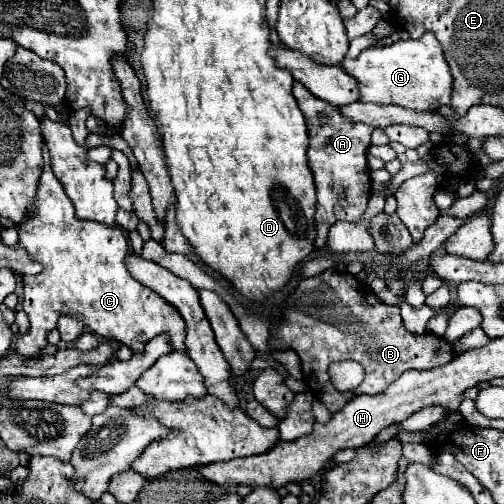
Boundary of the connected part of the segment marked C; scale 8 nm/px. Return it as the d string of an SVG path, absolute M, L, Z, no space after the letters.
M49 162L39 180L35 206L35 212L19 226L19 244L29 250L31 258L43 264L45 270L39 276L23 276L25 296L21 308L29 316L31 330L15 342L15 350L25 356L41 354L41 348L47 346L49 330L53 330L59 316L65 314L81 320L93 334L131 348L133 354L143 354L145 344L161 332L169 336L175 352L187 352L185 320L179 310L129 274L123 262L129 248L123 232L117 226L77 220L73 204Z

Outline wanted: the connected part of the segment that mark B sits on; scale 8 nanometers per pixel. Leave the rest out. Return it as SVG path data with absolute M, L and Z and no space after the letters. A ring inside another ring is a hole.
M325 270L325 272L317 274L317 276L305 278L297 286L297 290L289 296L289 300L285 304L287 316L285 316L283 324L281 324L281 328L275 330L275 336L285 340L287 346L299 354L305 384L329 408L331 414L339 412L343 408L343 402L353 398L353 392L337 392L335 386L331 384L327 368L335 360L357 360L359 364L363 364L365 380L361 382L361 388L369 388L369 394L377 394L377 392L383 392L391 382L395 382L395 378L399 378L405 370L443 366L443 364L451 362L453 356L455 356L453 354L455 350L453 350L453 346L447 340L443 340L443 338L439 338L439 336L435 336L431 332L425 332L421 336L415 336L415 334L407 332L397 306L385 306L385 304L367 304L367 306L359 306L357 304L357 306L351 306L351 302L347 302L347 300L359 302L357 290L365 290L365 284L359 282L355 276L351 276L349 272ZM337 300L345 302L347 306L351 306L351 310L343 310Z

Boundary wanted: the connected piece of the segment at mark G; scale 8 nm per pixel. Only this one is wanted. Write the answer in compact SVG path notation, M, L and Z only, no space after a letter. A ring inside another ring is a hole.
M423 34L419 40L399 40L391 46L371 46L367 50L363 50L357 58L345 58L339 64L349 76L353 76L359 84L359 102L373 102L373 104L397 104L415 112L429 112L429 110L437 110L437 106L441 104L449 104L451 102L451 90L453 90L453 82L451 82L451 72L449 66L443 58L443 48L439 46L437 38L433 34Z

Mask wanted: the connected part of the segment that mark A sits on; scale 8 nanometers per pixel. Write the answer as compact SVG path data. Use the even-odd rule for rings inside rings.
M293 82L293 96L295 96L295 100L305 116L309 138L311 138L307 156L309 156L309 164L311 164L315 186L317 186L317 214L315 214L317 238L315 238L315 246L325 248L329 228L335 222L339 222L339 220L357 222L367 208L367 202L371 196L371 178L369 178L365 154L369 148L373 128L363 126L359 122L357 124L343 122L343 116L339 114L339 110L335 106L315 98L301 82ZM321 114L327 116L325 124L319 122Z

